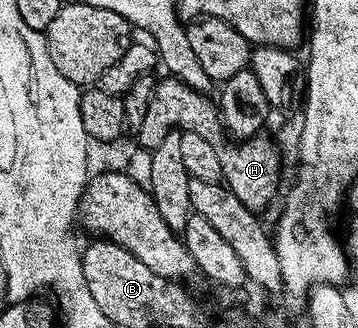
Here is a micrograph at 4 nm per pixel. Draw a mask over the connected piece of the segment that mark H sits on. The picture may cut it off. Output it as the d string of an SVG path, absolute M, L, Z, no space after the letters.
M174 78L166 79L160 79L156 83L153 98L149 98L149 110L137 130L138 147L152 149L161 146L165 134L176 130L201 134L201 138L205 138L205 142L209 142L209 146L213 146L221 158L222 183L225 187L237 194L239 201L245 202L250 212L262 213L262 208L269 207L279 192L281 149L278 143L272 137L270 140L266 134L258 134L242 142L229 142L223 131L223 121L219 119L216 101L210 95L185 86L185 82Z

